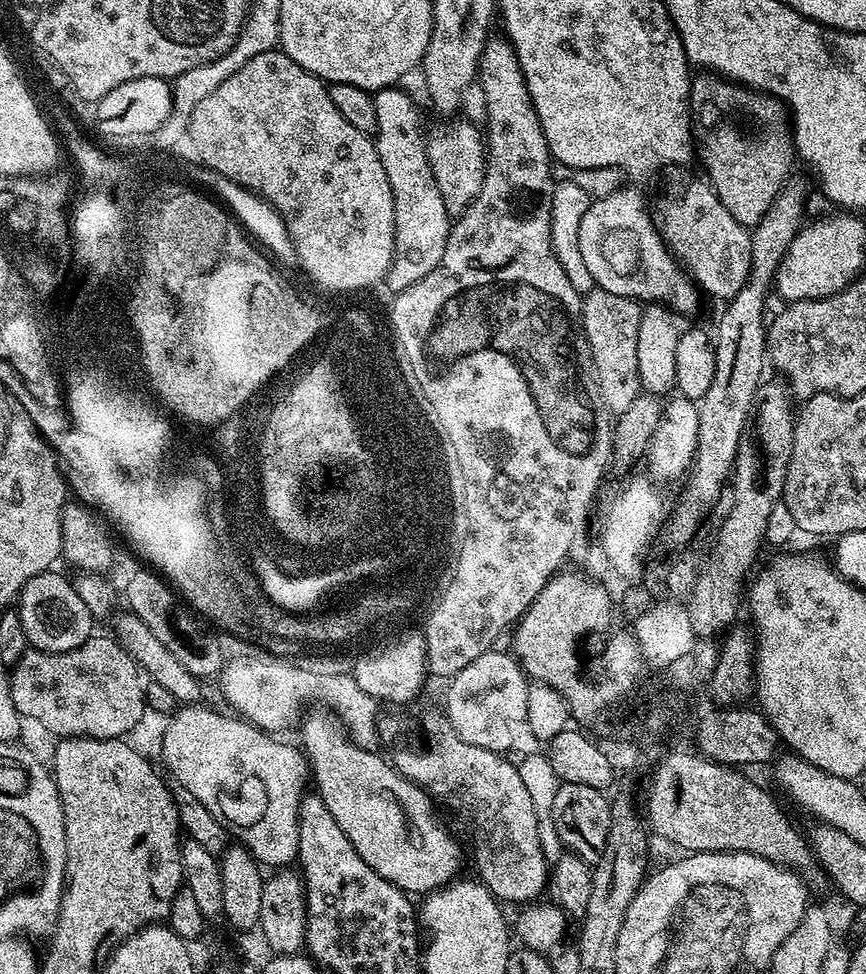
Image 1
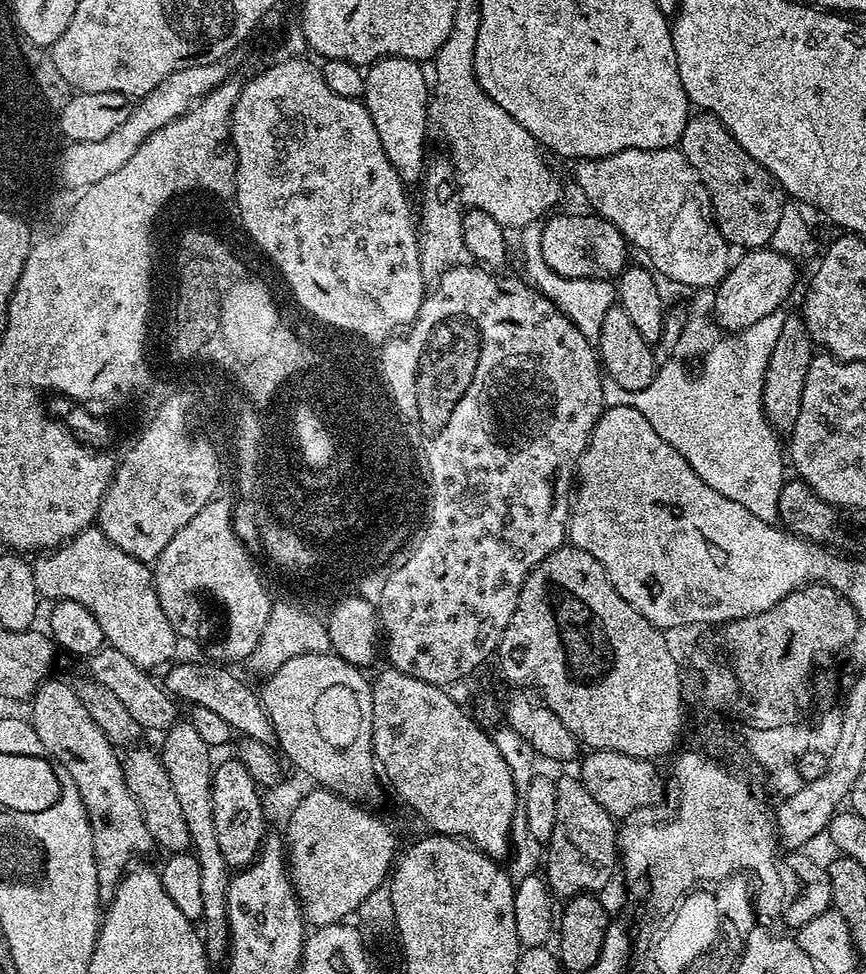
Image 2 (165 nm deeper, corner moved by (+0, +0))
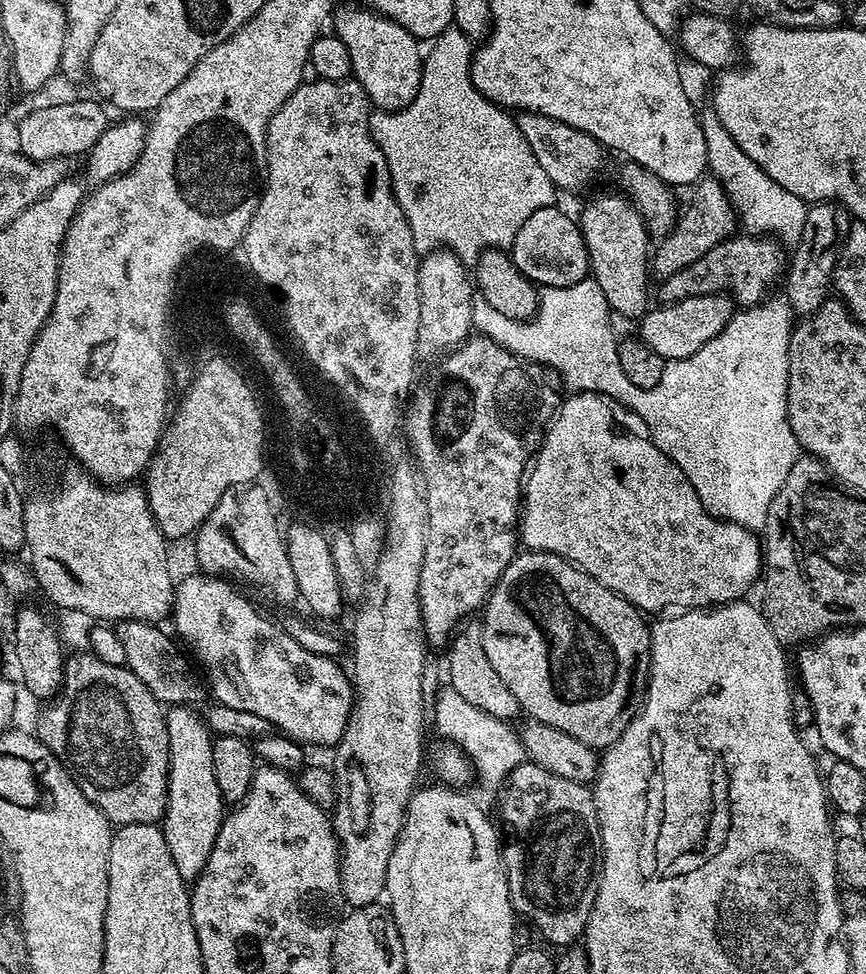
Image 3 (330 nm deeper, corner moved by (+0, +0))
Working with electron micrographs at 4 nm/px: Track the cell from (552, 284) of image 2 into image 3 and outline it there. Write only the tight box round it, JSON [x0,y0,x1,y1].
[482,278,798,530]

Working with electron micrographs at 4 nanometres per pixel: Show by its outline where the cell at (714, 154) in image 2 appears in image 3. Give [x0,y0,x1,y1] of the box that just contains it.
[650,178,738,278]

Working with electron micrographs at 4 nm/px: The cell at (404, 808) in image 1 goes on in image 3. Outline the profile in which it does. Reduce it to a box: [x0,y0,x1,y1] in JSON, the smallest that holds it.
[170,574,354,746]

